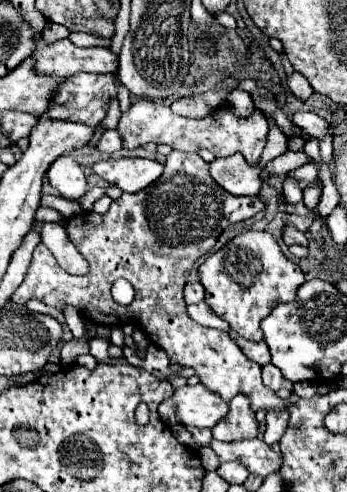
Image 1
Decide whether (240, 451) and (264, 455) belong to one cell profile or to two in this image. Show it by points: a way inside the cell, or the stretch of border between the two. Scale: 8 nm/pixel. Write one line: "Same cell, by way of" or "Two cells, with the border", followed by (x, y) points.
Same cell, by way of (260, 445)

